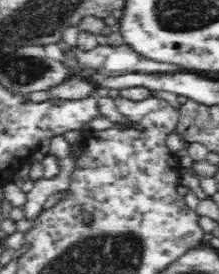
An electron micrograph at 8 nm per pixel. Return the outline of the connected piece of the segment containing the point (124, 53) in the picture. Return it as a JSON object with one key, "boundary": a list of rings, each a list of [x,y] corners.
{"boundary":[[[125,44],[119,45],[119,47],[96,46],[87,52],[76,49],[74,55],[80,59],[82,65],[99,70],[105,76],[131,72],[171,73],[171,71],[185,71],[185,66],[152,61]]]}

